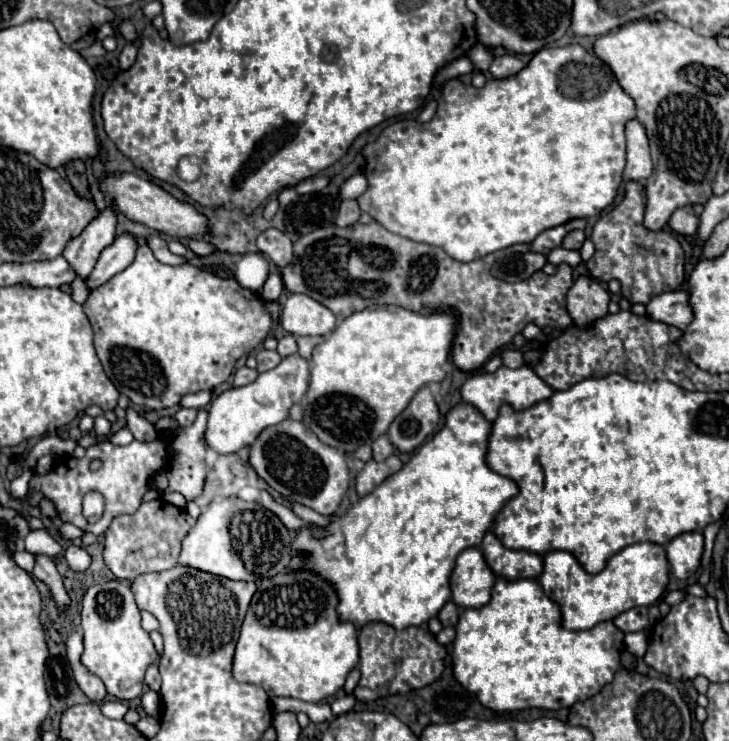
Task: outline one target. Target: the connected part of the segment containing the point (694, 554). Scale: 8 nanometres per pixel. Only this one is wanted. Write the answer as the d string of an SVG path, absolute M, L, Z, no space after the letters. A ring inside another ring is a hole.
M686 532L670 540L666 546L668 562L672 574L680 580L686 580L690 574L696 572L702 552L704 552L704 534L700 532Z

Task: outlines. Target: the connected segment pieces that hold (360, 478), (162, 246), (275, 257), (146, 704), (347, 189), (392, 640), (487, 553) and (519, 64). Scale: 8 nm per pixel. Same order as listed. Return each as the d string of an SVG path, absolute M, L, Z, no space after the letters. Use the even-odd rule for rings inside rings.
M392 454L384 464L378 464L374 460L366 462L364 470L358 472L356 476L356 492L358 496L366 496L370 494L378 484L382 484L388 476L396 474L402 468L402 462L396 454Z
M152 234L152 236L148 236L146 238L146 242L148 242L148 246L150 246L150 250L152 250L152 254L160 260L160 262L164 262L164 264L174 264L174 266L178 266L178 264L184 264L186 262L186 258L182 256L174 256L170 250L168 250L168 244L166 244L166 240L164 238L160 238L158 234Z
M268 228L258 236L258 248L280 268L284 268L286 264L290 264L290 260L294 260L292 240L276 228Z
M148 690L144 696L142 696L142 708L148 716L154 716L158 718L160 716L160 694L154 692L154 690Z
M354 174L352 178L348 178L342 188L340 188L340 196L342 198L358 198L364 190L368 188L368 180L364 174Z
M366 622L358 634L360 642L360 672L362 678L354 690L358 700L376 700L392 694L408 694L410 690L420 690L440 678L444 672L446 646L436 640L436 636L422 626L408 626L396 630L384 622Z
M490 530L486 532L480 544L484 558L492 572L502 578L538 578L542 574L542 556L526 550L510 550L506 548L496 534Z
M504 54L494 58L494 62L490 64L490 74L494 78L508 78L518 74L522 68L524 68L524 62L520 58L516 58L514 54Z

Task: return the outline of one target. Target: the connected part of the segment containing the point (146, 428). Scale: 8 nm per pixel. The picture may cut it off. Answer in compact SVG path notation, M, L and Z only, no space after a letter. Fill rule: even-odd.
M132 408L126 410L126 428L140 442L150 442L150 440L156 440L158 438L154 426L144 416L140 416L136 410L132 410Z

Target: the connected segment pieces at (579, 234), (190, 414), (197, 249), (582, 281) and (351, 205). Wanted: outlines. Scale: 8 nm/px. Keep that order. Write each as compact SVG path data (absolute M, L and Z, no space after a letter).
M572 230L566 234L564 242L562 242L562 248L568 248L568 250L580 250L582 242L584 242L584 232L582 230Z
M180 408L180 410L174 414L174 420L178 422L180 428L186 428L186 426L192 426L192 424L194 424L196 414L198 414L196 408Z
M194 238L194 240L190 240L190 250L194 254L198 254L198 256L208 256L208 254L214 252L214 246L210 242L204 242L200 238Z
M580 276L568 292L568 314L576 328L590 328L598 318L608 314L610 294L594 278Z
M342 200L340 204L340 210L338 210L338 218L336 218L336 224L338 226L350 226L354 222L358 222L360 218L360 208L358 208L358 202L356 200Z

